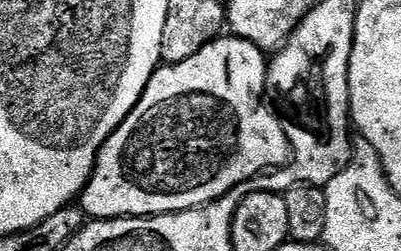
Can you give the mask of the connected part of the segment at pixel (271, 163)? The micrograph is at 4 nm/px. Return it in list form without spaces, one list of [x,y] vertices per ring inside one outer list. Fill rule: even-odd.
[[[223,34],[210,40],[201,50],[197,50],[197,54],[193,54],[193,58],[185,58],[185,62],[163,64],[156,68],[137,102],[137,106],[133,106],[133,110],[123,119],[121,126],[117,126],[117,130],[113,130],[111,137],[101,146],[99,156],[95,159],[95,169],[92,170],[81,193],[81,207],[84,213],[95,220],[117,220],[137,216],[165,216],[168,212],[184,212],[190,208],[201,208],[204,204],[212,204],[213,201],[221,199],[226,192],[233,190],[237,185],[246,184],[247,181],[268,170],[278,170],[284,167],[289,160],[287,133],[284,125],[280,121],[278,124],[274,114],[263,105],[263,92],[268,91],[268,63],[268,57],[263,49],[253,46],[253,42],[242,40],[240,36]]]

